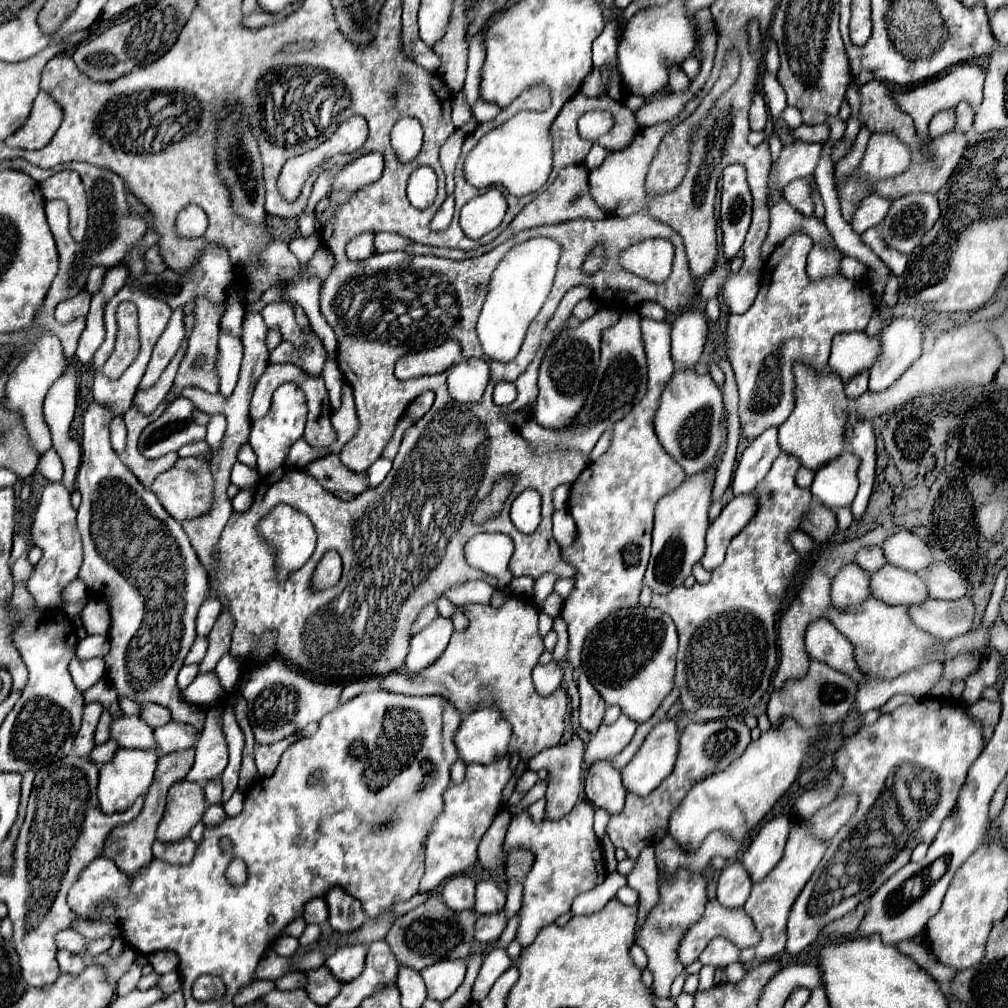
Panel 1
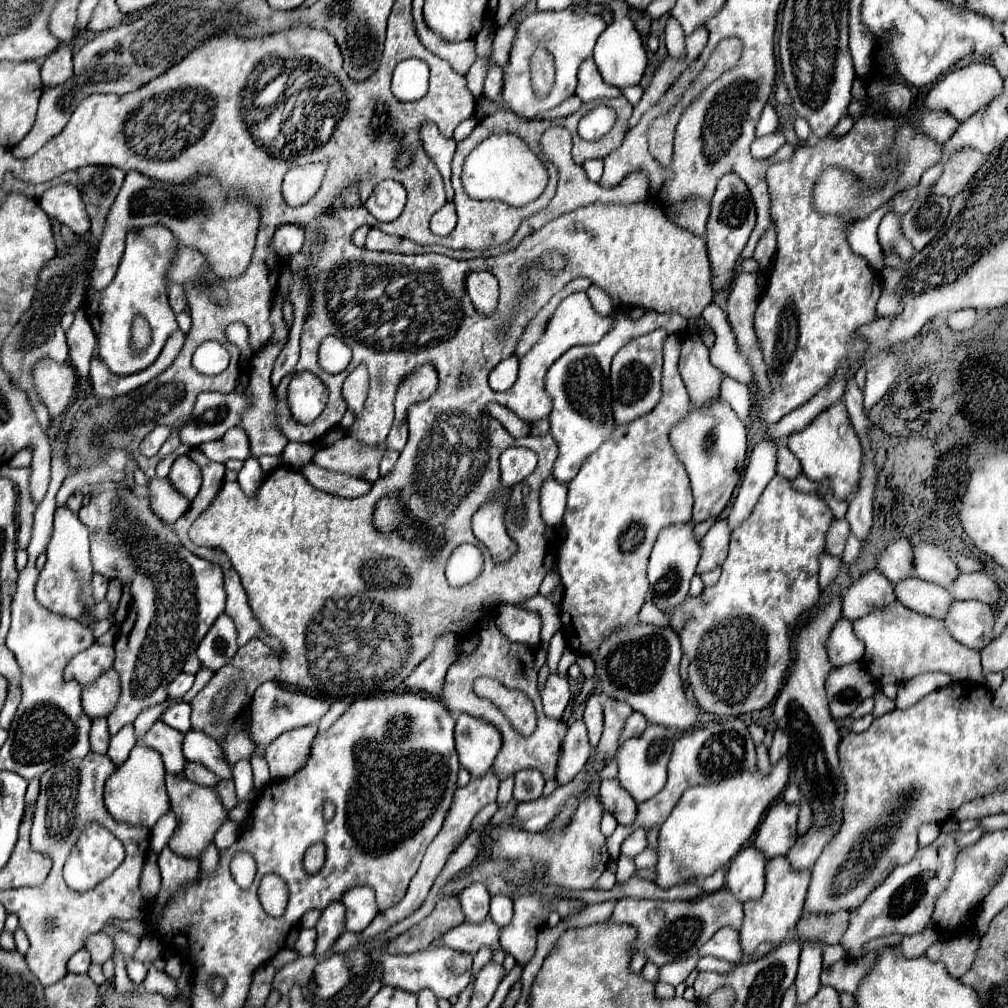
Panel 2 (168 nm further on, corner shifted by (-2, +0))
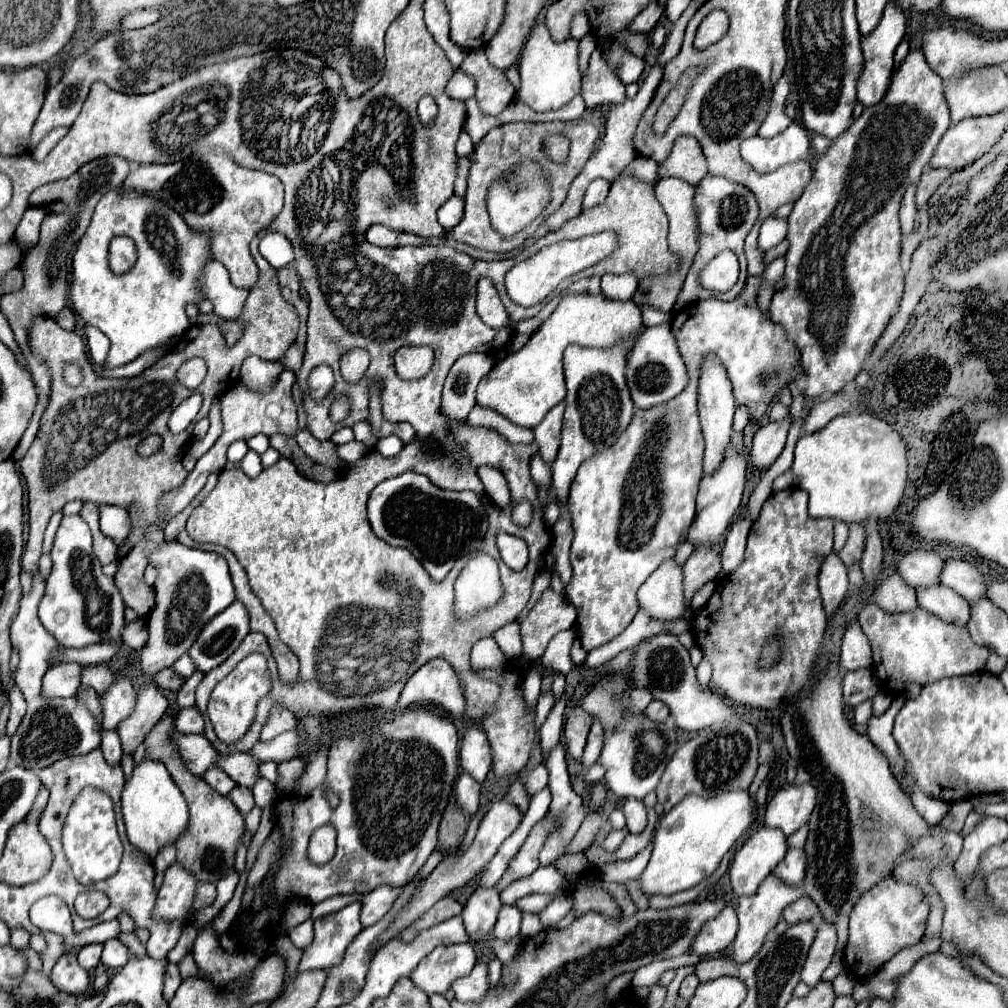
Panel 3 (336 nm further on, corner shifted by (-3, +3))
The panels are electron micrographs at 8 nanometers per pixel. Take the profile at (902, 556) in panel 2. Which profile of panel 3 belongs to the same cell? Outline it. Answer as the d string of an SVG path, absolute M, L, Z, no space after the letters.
M912 550L900 558L896 572L908 582L908 586L932 586L938 584L938 574L944 560L934 550Z

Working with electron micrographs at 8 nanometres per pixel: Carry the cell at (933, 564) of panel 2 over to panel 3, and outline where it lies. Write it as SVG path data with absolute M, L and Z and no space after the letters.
M944 560L944 570L940 572L940 584L952 588L966 600L976 600L984 596L984 578L982 574L964 560Z

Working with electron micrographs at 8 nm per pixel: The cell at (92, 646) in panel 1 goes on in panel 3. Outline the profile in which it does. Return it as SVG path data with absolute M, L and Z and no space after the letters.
M76 662L52 666L42 682L42 694L48 698L70 698L80 688L80 670L84 666Z

